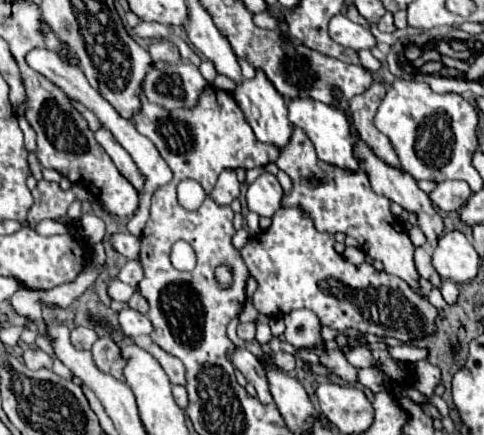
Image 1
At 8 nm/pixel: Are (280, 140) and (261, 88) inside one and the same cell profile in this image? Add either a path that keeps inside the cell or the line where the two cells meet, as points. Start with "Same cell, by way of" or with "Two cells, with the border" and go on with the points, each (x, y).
Same cell, by way of (281, 128), (277, 111)

